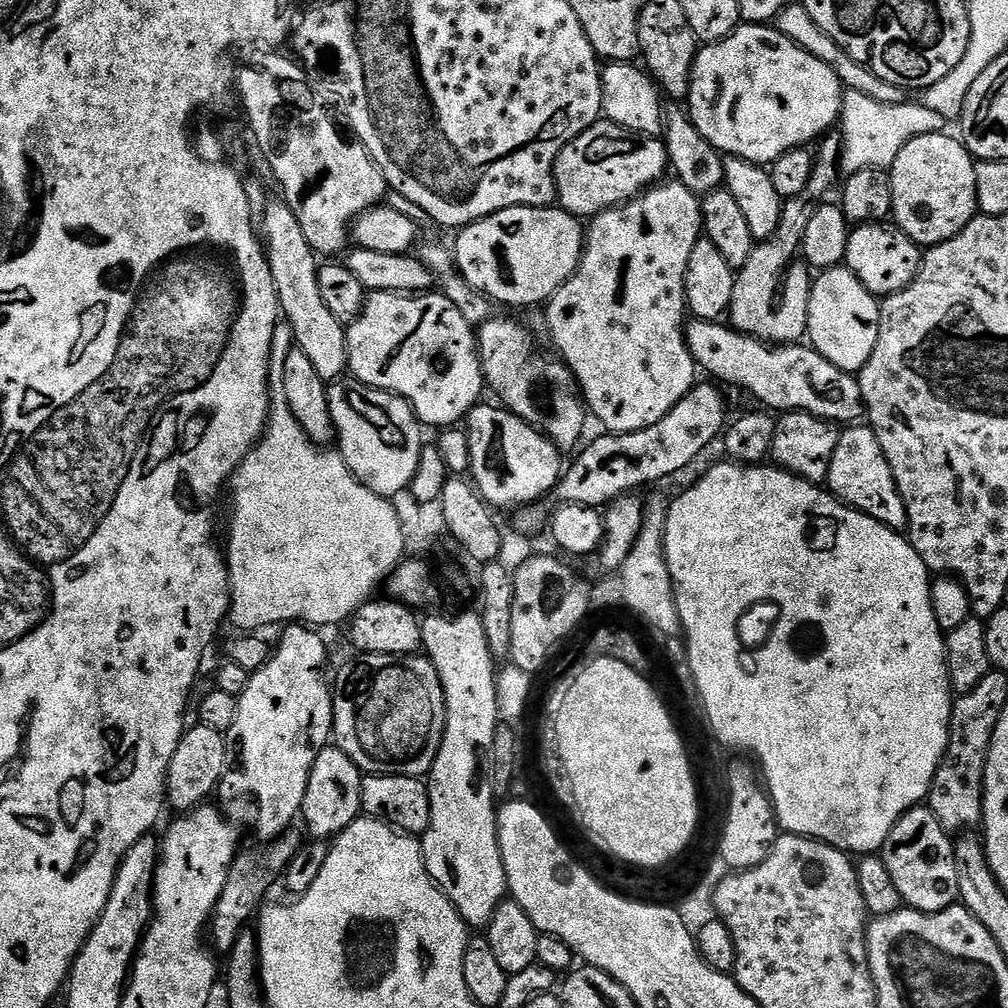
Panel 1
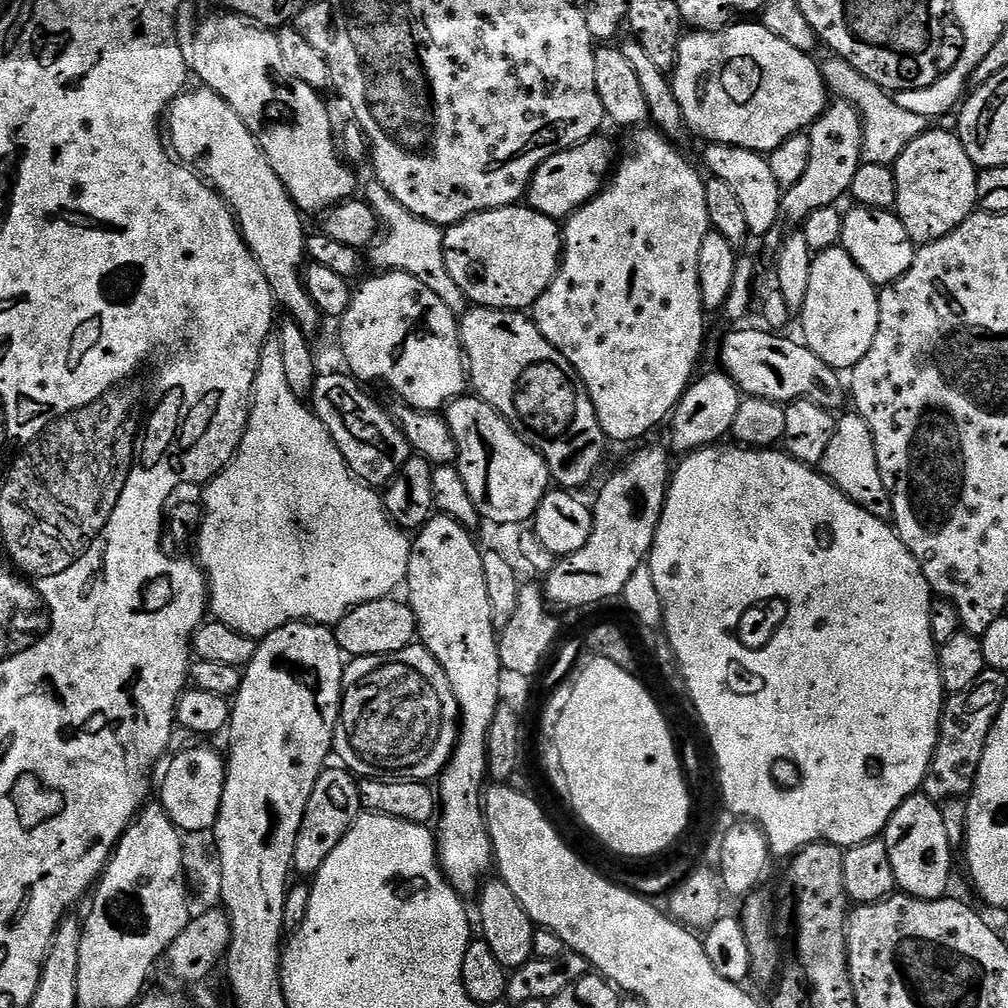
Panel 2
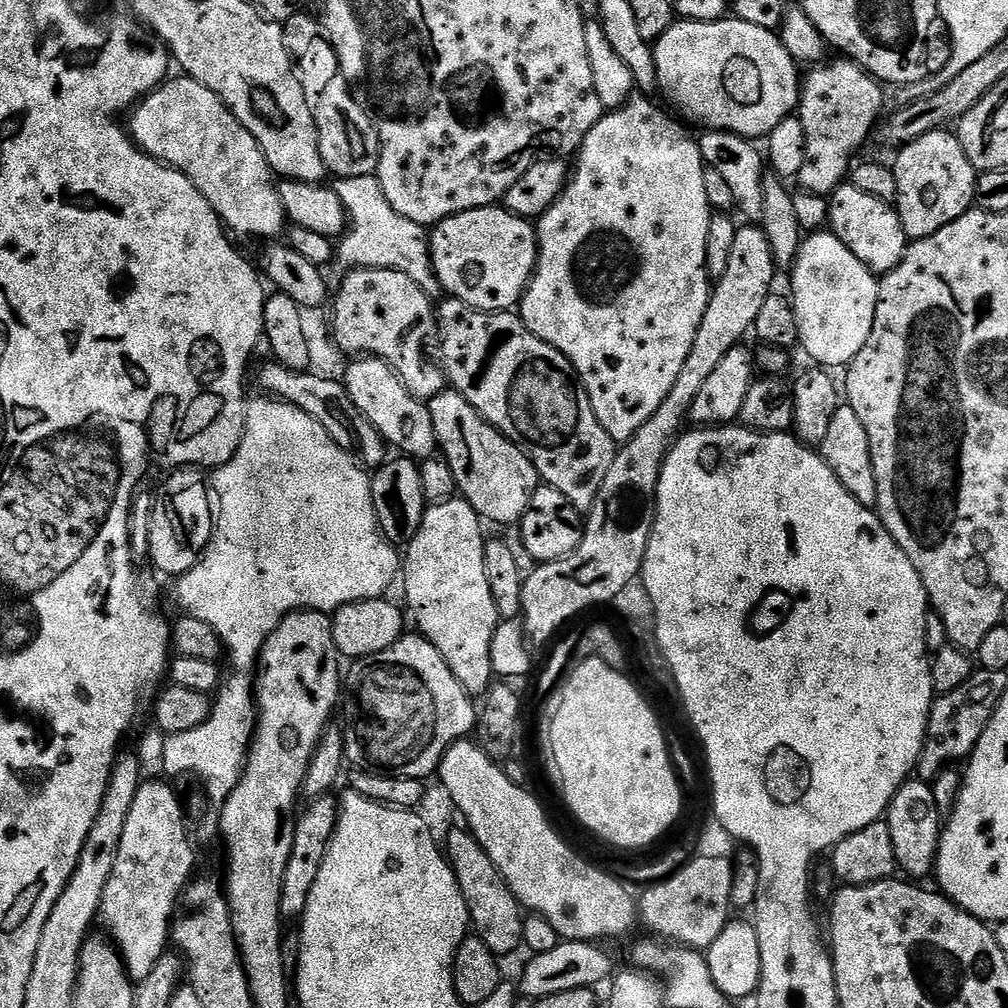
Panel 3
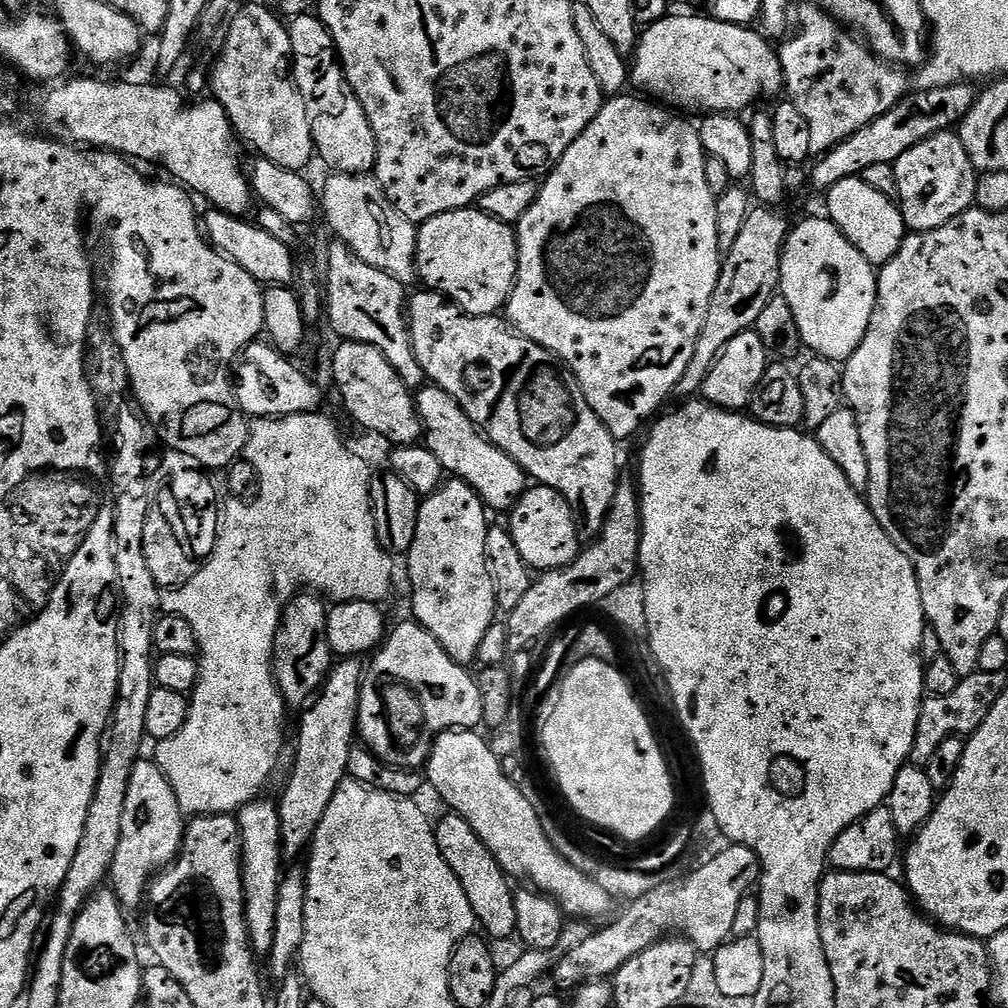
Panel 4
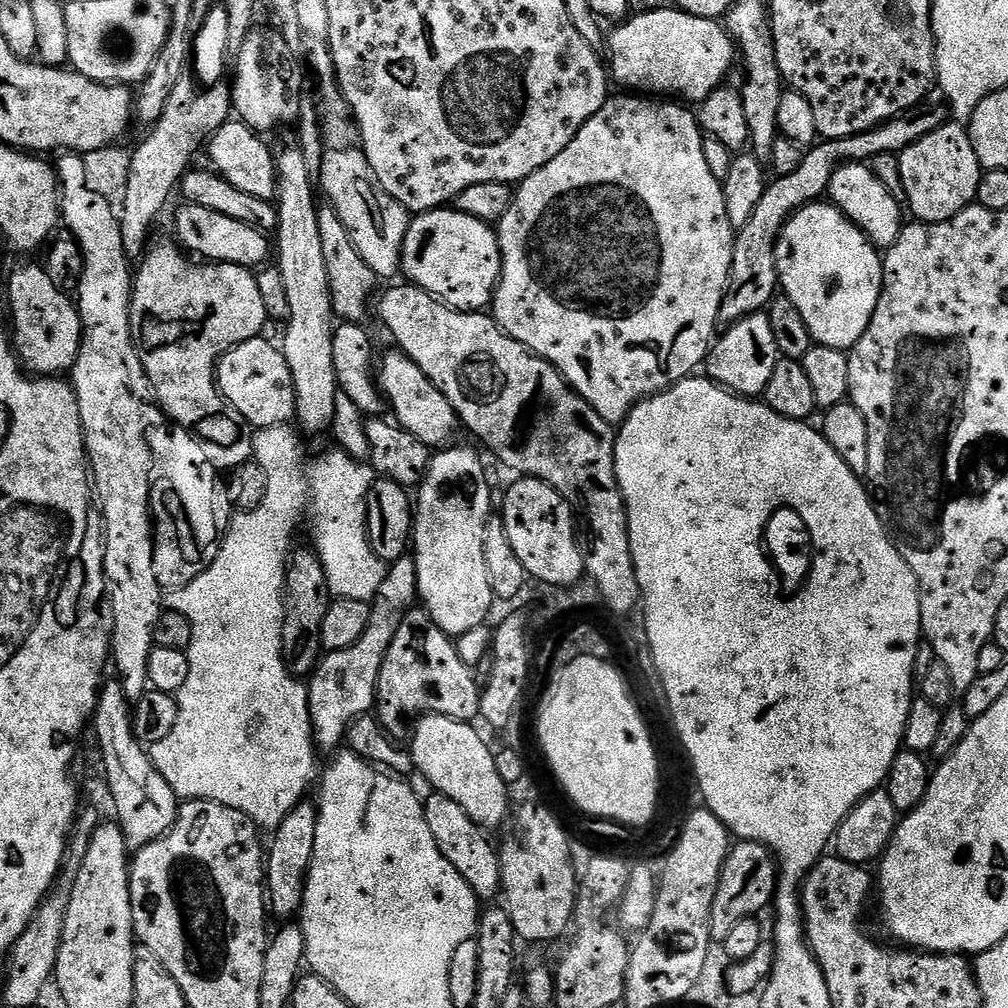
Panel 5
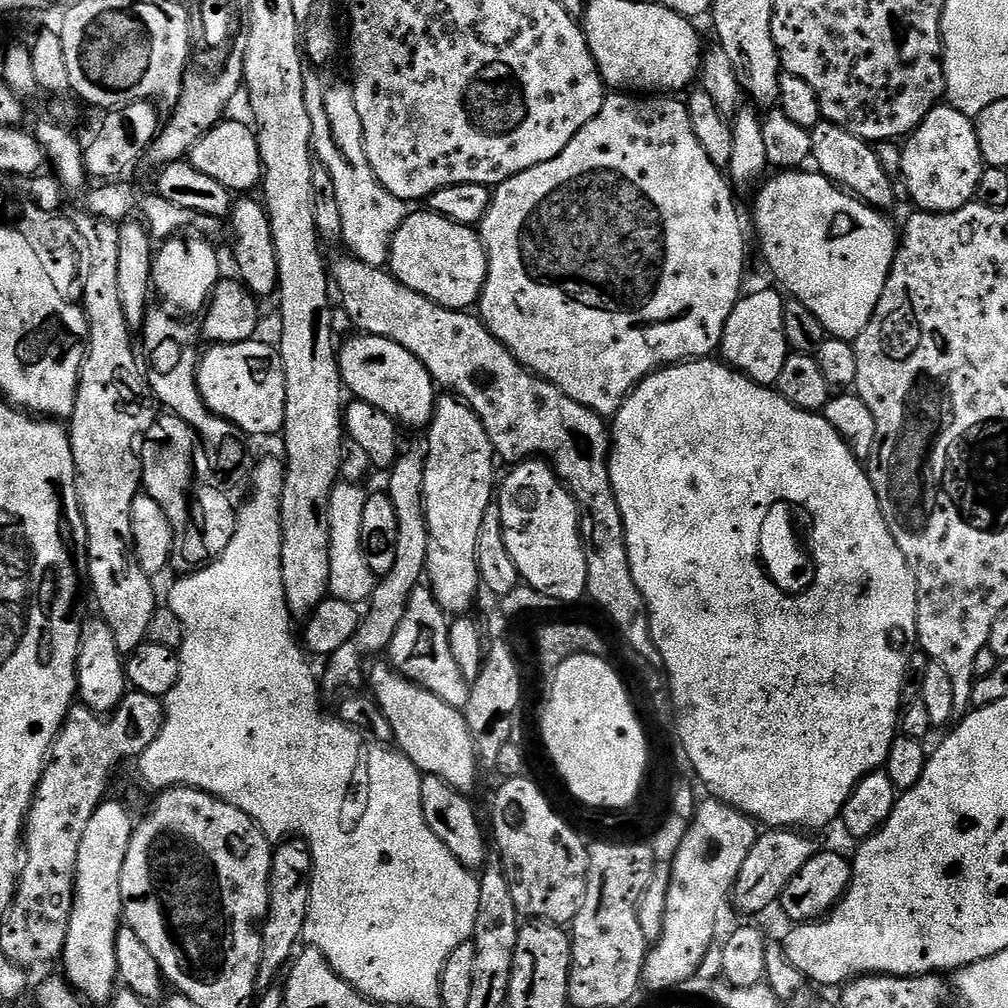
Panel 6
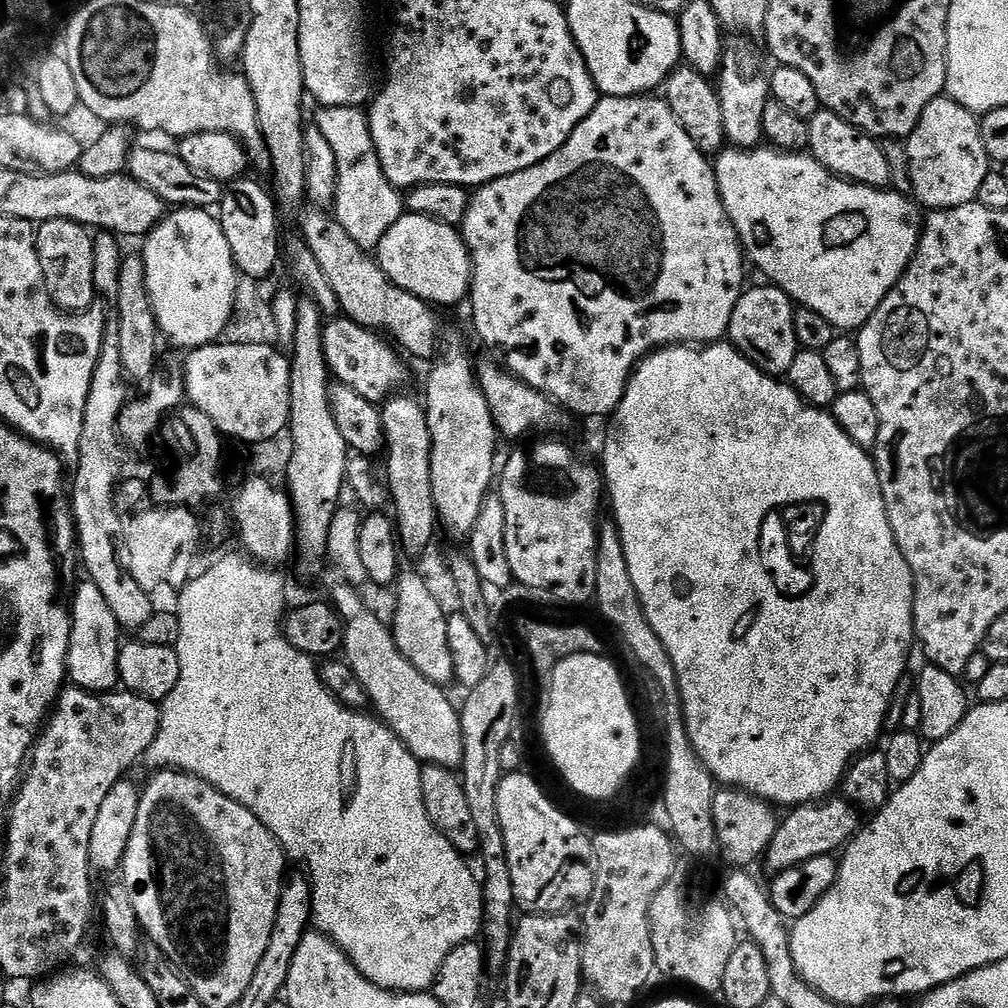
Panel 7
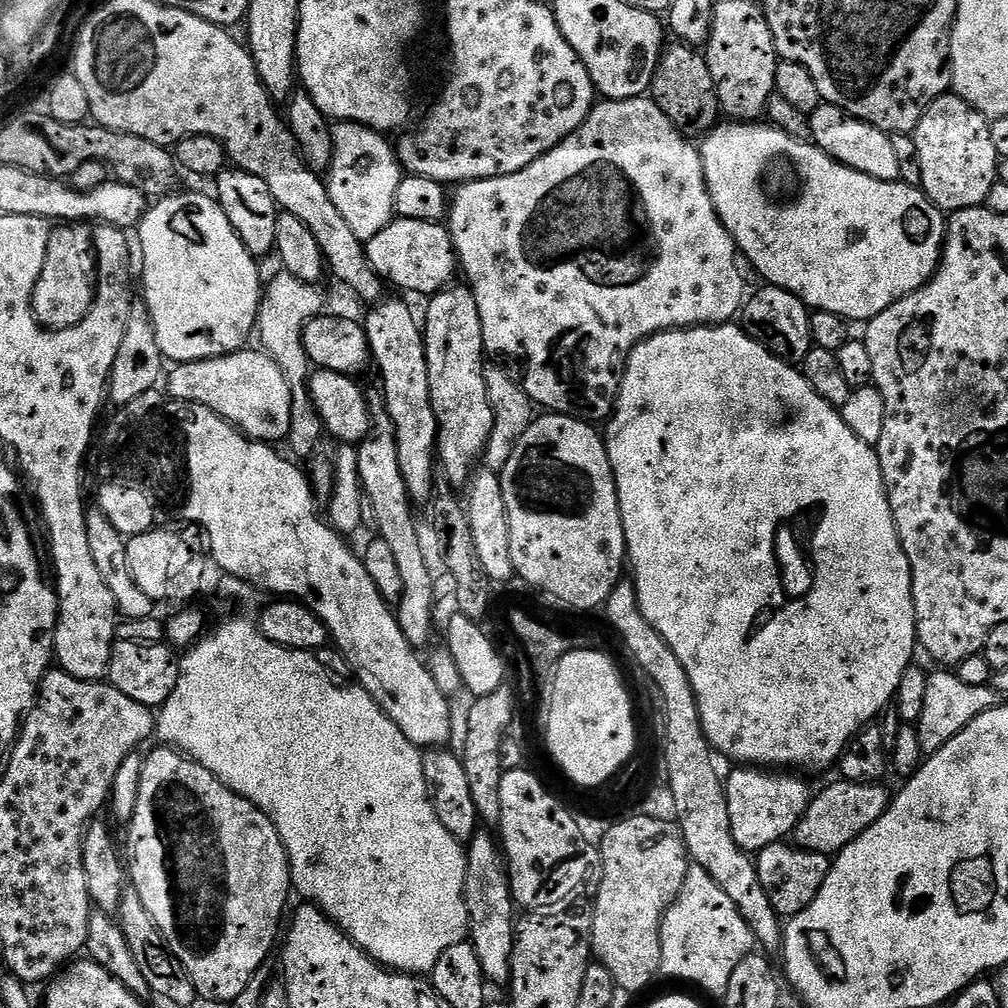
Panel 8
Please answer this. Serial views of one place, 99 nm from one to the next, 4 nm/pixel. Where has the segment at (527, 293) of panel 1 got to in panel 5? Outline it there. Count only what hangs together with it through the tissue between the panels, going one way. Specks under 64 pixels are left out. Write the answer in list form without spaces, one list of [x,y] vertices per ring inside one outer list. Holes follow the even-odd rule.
[[[452,206],[413,215],[404,239],[402,272],[417,288],[426,290],[449,308],[457,308],[459,312],[487,309],[495,297],[496,285],[500,282],[500,238],[497,229],[470,214],[456,211]]]

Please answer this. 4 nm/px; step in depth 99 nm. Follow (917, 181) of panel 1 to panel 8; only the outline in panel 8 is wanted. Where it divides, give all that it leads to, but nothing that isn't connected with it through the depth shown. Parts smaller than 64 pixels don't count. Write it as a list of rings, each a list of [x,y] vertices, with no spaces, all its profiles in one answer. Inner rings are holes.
[[[939,96],[922,114],[914,133],[920,167],[919,187],[941,212],[951,214],[983,205],[990,186],[998,179],[998,157],[990,142],[989,117],[966,103],[961,96]]]

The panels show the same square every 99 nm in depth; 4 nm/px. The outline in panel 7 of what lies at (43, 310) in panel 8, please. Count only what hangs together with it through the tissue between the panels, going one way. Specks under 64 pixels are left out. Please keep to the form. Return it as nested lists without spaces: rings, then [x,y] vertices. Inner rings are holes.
[[[50,219],[37,225],[36,249],[43,270],[44,290],[60,311],[78,313],[91,308],[97,291],[93,286],[93,235],[84,225],[68,219]]]

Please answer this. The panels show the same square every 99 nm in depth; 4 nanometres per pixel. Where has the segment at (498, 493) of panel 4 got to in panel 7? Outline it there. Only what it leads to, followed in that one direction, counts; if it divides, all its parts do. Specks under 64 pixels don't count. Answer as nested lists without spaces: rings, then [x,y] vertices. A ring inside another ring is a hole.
[[[347,318],[329,319],[325,323],[324,353],[329,373],[339,383],[350,386],[350,390],[358,390],[362,398],[377,406],[383,405],[389,396],[397,395],[408,376],[400,361],[401,353],[383,335],[358,326]]]

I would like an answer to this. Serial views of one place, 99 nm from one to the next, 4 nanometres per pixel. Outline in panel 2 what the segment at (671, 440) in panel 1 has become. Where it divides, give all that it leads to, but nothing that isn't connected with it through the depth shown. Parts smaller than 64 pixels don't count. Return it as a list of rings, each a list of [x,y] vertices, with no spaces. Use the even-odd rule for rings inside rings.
[[[723,370],[712,372],[701,380],[700,377],[693,379],[670,417],[673,446],[680,454],[687,454],[698,448],[706,448],[709,444],[721,443],[732,431],[741,399],[739,386]]]

